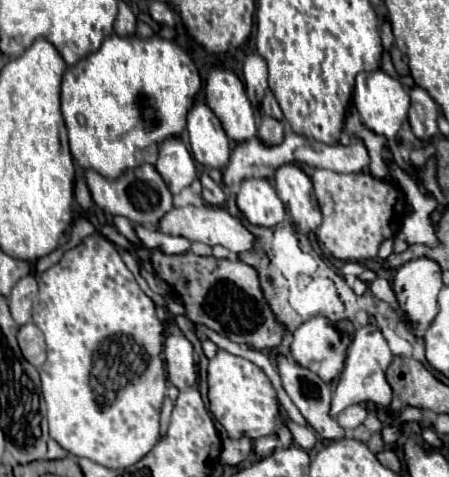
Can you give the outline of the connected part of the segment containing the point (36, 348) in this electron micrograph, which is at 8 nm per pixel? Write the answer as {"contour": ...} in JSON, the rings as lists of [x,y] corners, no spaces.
{"contour":[[[24,324],[20,326],[20,332],[18,332],[18,344],[20,344],[20,350],[24,354],[24,358],[34,364],[36,368],[40,368],[46,360],[46,344],[44,344],[44,336],[42,332],[32,324]]]}

